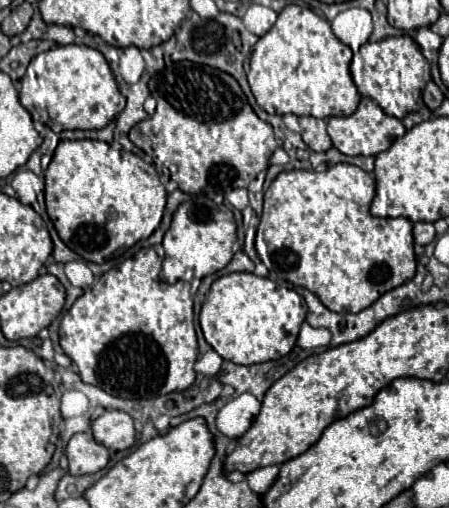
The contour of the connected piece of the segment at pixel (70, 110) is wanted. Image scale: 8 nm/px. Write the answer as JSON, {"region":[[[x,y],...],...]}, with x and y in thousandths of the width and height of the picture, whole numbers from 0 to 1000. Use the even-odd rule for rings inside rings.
{"region":[[[176,87],[127,91],[78,110],[47,157],[42,197],[73,236],[96,240],[127,264],[140,256],[234,252],[278,213],[278,189],[265,181],[229,106]]]}

